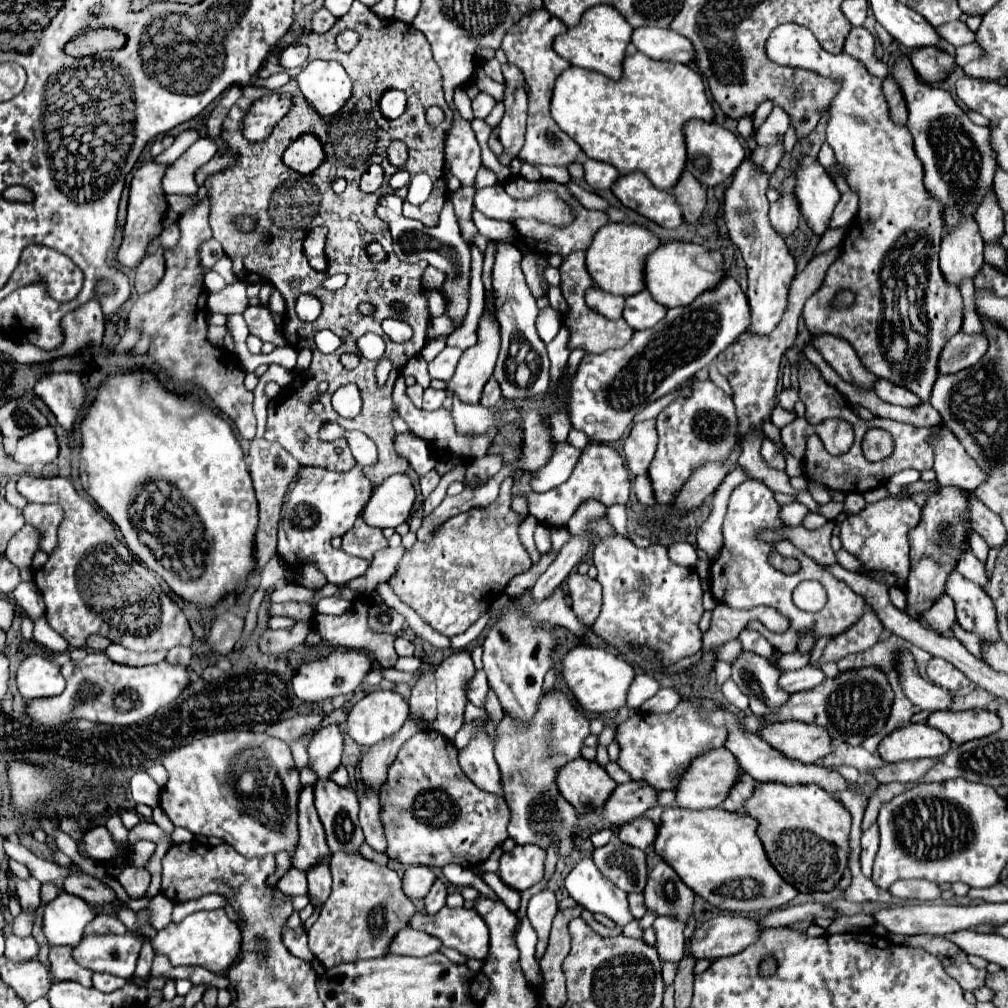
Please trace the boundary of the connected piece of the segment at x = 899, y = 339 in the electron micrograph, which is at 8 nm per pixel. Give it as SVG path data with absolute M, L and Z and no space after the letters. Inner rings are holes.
M795 23L779 25L767 41L767 55L779 65L813 69L841 85L835 99L831 99L827 105L827 143L833 147L837 163L845 167L849 187L859 193L859 213L849 223L841 255L827 269L823 285L807 299L803 319L809 331L815 335L831 333L847 339L863 367L873 375L907 387L919 395L921 401L929 401L933 383L937 379L939 353L947 339L961 329L963 299L959 289L949 285L939 269L939 245L945 227L943 205L933 195L927 195L927 189L923 187L923 163L919 163L913 151L911 133L907 131L907 125L899 125L889 117L889 105L881 89L881 79L871 75L855 57L847 53L833 55L821 49L819 41L807 27ZM845 289L853 291L855 301L851 307L833 307L835 295Z

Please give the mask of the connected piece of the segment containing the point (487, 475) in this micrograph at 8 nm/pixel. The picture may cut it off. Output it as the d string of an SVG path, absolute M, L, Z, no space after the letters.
M487 457L487 459L473 459L467 463L465 471L465 487L479 487L487 479L491 479L501 467L501 457Z

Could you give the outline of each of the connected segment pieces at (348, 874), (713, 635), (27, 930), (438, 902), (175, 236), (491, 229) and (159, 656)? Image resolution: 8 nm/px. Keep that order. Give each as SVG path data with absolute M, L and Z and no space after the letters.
M337 851L331 857L333 889L323 905L315 925L309 929L309 947L325 969L337 963L351 963L359 959L373 959L387 955L387 945L393 935L407 927L409 917L415 913L413 903L401 889L401 877L363 855L347 855Z
M719 603L713 611L713 619L711 619L711 627L709 631L703 635L703 647L711 649L713 645L721 645L725 641L731 641L731 635L735 635L733 639L737 639L739 631L753 619L753 611L735 611L723 603Z
M21 909L21 913L15 917L13 921L13 931L15 935L21 935L21 937L27 937L31 935L31 927L33 927L33 915L27 913L25 909Z
M437 879L435 885L431 887L429 895L425 897L425 911L427 911L429 915L435 915L437 911L441 911L441 907L445 905L445 897L447 897L447 889L445 889L445 885Z
M173 223L173 225L167 227L167 229L163 229L163 233L159 235L159 243L161 243L165 249L175 247L177 241L179 241L179 227L177 227L177 223Z
M473 211L473 221L475 221L479 233L485 235L487 239L497 239L497 241L503 241L509 245L517 243L517 231L509 223L499 223L499 221L487 219L479 211Z
M109 645L107 647L107 657L113 659L115 663L121 665L131 665L131 667L143 667L143 665L153 665L165 659L167 651L151 651L151 653L137 653L137 651L129 651L121 645Z

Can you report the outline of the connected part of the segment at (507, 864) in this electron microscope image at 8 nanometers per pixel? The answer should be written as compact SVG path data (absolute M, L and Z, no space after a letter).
M517 845L511 853L501 855L499 877L517 891L525 891L545 879L547 853L537 845Z

